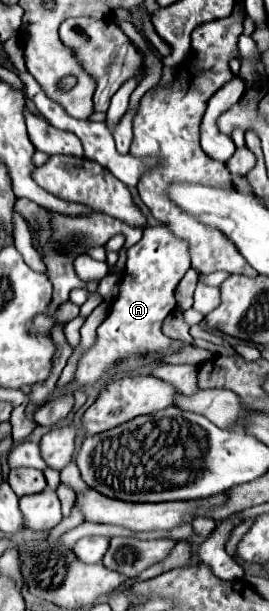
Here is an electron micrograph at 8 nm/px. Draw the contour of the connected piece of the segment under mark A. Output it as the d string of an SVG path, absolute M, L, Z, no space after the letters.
M145 227L139 243L127 249L127 265L121 281L119 297L111 303L107 319L97 329L95 345L79 359L75 371L75 385L93 385L119 359L143 353L167 353L171 341L161 333L163 319L175 311L175 289L191 267L187 243L169 233L167 227Z

